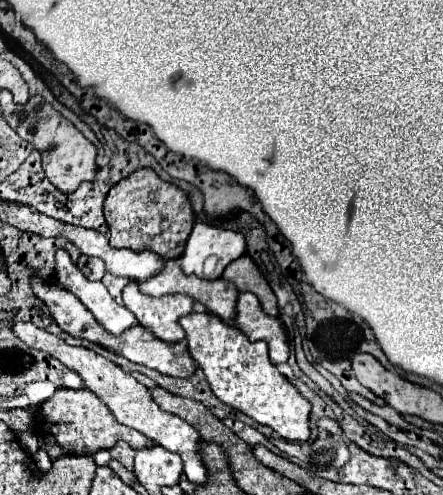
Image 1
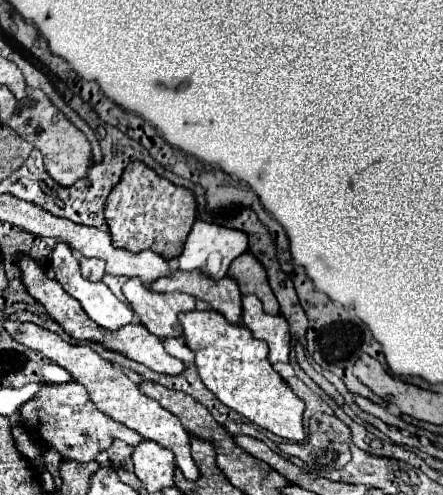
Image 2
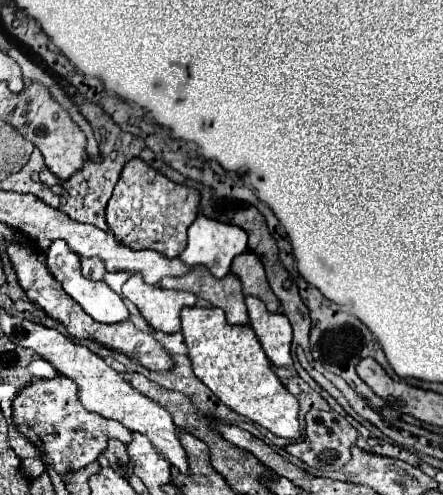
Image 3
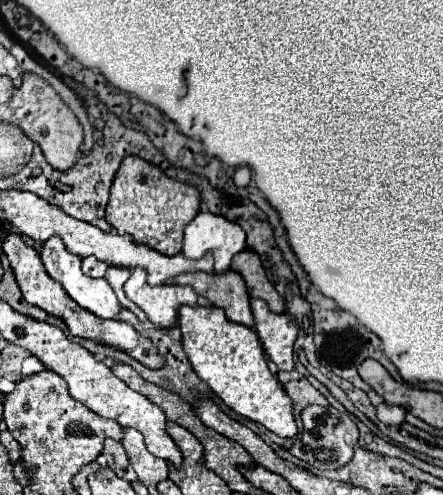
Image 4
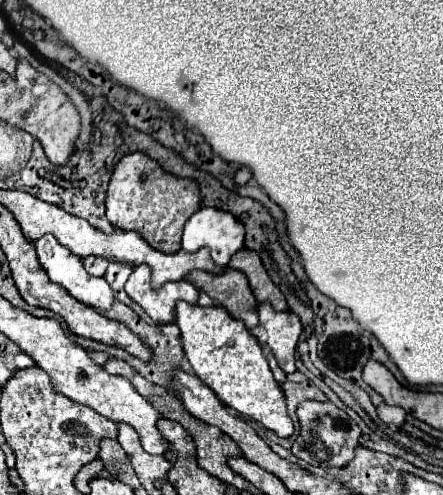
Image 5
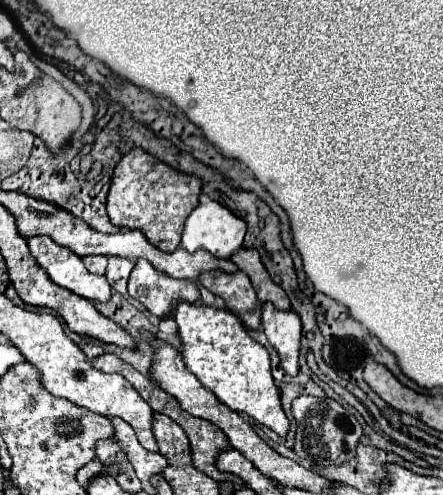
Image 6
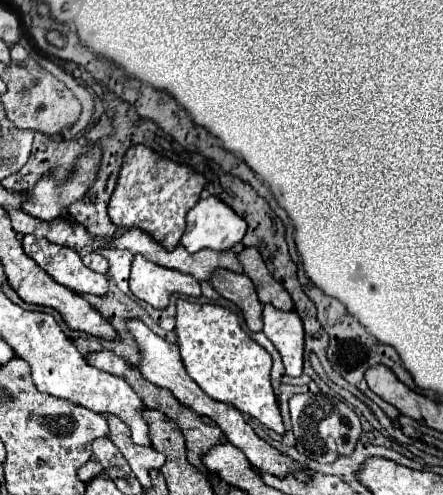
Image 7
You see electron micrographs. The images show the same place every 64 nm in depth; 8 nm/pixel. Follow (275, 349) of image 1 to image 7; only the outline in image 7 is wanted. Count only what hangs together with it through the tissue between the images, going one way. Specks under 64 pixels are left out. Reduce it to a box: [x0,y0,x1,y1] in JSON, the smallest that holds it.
[262,304,304,376]

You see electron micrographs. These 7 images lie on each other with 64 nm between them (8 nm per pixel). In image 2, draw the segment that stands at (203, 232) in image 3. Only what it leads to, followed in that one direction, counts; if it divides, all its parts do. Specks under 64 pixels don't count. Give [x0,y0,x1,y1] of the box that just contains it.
[178,220,248,278]

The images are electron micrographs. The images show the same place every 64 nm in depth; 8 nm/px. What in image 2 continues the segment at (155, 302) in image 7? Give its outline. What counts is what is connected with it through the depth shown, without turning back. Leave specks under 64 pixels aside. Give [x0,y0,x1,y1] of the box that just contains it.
[122,278,196,338]

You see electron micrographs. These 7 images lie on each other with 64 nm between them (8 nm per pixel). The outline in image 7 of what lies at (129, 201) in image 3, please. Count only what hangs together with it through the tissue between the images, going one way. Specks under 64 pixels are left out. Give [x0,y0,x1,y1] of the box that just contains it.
[108,144,204,250]

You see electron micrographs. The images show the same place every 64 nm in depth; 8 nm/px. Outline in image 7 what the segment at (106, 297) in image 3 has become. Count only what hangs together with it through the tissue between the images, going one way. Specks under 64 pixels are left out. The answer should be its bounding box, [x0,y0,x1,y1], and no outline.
[22,234,108,296]

